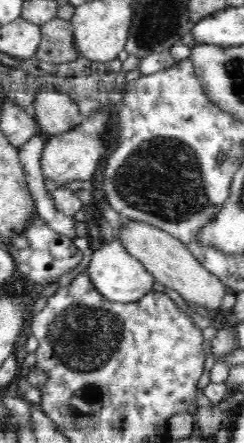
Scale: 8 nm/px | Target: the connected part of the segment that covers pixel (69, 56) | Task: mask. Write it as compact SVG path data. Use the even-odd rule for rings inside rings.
M55 17L40 25L43 40L35 58L49 64L73 62L78 56L70 21Z

